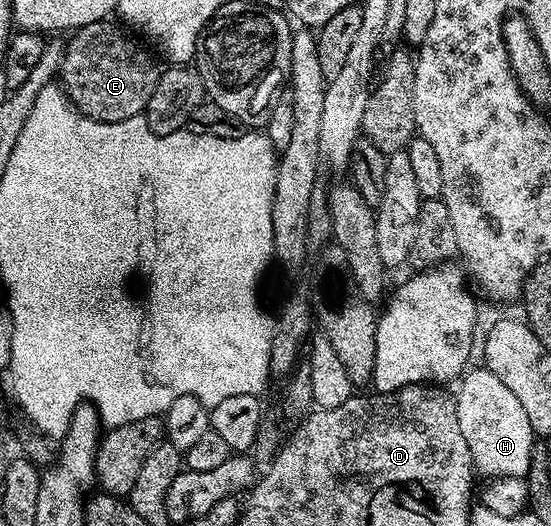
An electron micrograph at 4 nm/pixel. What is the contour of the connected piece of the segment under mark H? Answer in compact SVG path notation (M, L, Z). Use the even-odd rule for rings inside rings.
M487 369L469 370L459 380L460 392L454 398L458 409L458 426L462 429L462 437L466 437L466 445L470 449L472 466L484 477L502 475L527 476L534 450L534 432L530 425L530 417L526 417L526 409L522 409L522 401L494 377Z

